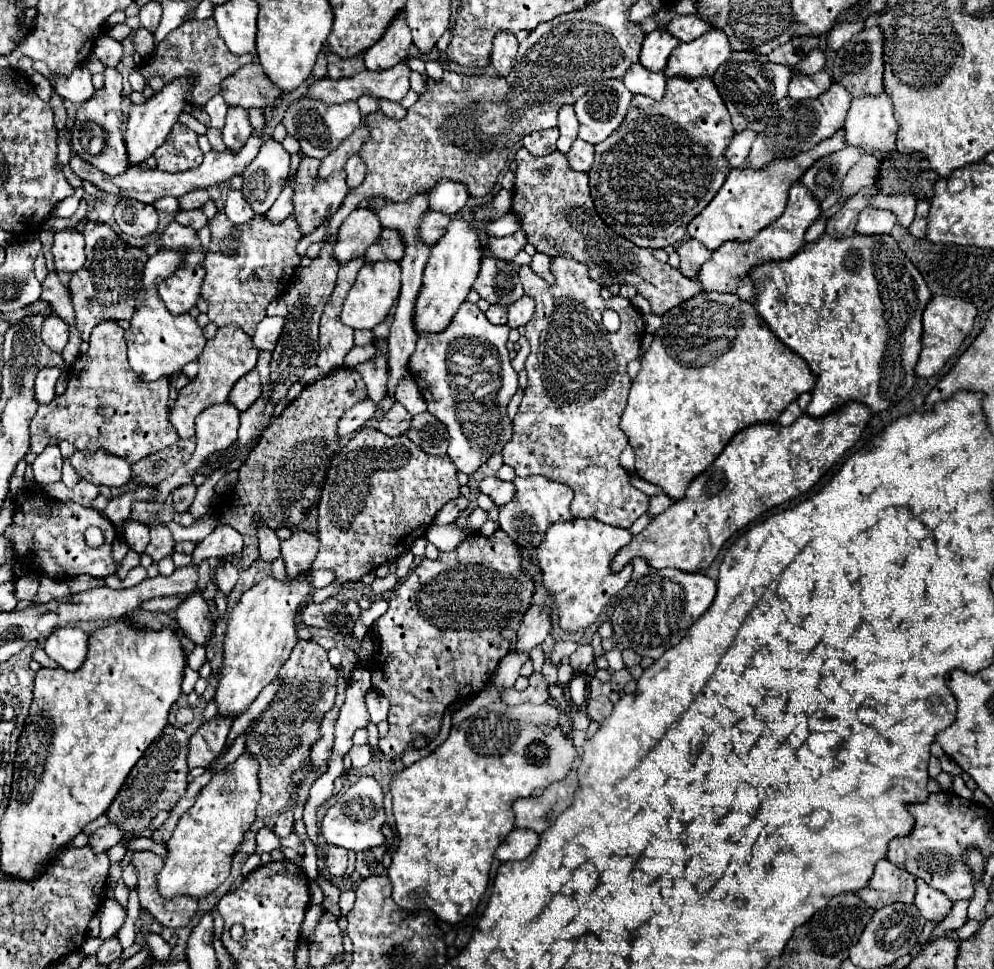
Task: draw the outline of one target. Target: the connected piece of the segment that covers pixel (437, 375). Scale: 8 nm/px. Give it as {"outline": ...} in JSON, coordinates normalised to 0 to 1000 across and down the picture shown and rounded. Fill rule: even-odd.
{"outline":[[[466,313],[462,323],[454,331],[454,335],[440,346],[424,346],[420,350],[420,360],[411,373],[413,387],[430,414],[430,424],[440,430],[452,447],[452,463],[450,470],[458,478],[460,486],[464,488],[478,488],[494,470],[504,467],[506,459],[516,451],[516,434],[510,428],[510,418],[518,408],[522,395],[520,385],[514,379],[512,362],[510,362],[510,335],[494,335],[488,323],[482,321],[478,313]]]}

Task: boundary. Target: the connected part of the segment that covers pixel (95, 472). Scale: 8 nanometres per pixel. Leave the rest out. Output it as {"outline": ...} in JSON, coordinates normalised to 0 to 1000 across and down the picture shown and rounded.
{"outline":[[[77,465],[71,472],[71,480],[84,492],[86,496],[92,496],[96,501],[108,501],[108,503],[124,503],[132,496],[134,486],[132,480],[120,472],[112,472],[108,467],[94,467],[84,470]]]}

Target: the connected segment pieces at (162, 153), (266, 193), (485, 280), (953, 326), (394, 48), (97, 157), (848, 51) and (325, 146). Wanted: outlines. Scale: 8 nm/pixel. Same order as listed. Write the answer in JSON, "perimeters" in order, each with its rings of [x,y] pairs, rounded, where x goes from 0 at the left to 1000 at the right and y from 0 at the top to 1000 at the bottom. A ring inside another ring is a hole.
{"perimeters":[[[[182,127],[172,133],[168,146],[156,156],[160,176],[188,176],[200,172],[202,166],[204,156],[198,150],[198,137]]],[[[271,143],[263,150],[261,160],[244,179],[244,205],[251,214],[265,222],[279,207],[291,179],[291,158],[283,148]]],[[[488,265],[484,269],[482,286],[476,298],[484,304],[484,309],[494,315],[512,317],[514,313],[526,307],[526,296],[522,294],[522,273],[514,269],[500,269],[496,265]]],[[[939,307],[929,323],[929,348],[927,348],[927,368],[923,375],[923,389],[937,389],[947,383],[953,370],[967,358],[969,350],[975,346],[981,331],[981,315],[975,311],[965,311],[965,307]]],[[[403,13],[389,30],[389,34],[367,55],[367,71],[387,73],[407,63],[413,49],[413,30]]],[[[108,69],[104,77],[106,77],[104,90],[96,94],[94,100],[86,104],[84,108],[79,108],[75,115],[75,131],[73,131],[71,150],[77,156],[77,160],[86,164],[88,168],[96,170],[108,181],[120,181],[128,176],[130,172],[126,143],[124,143],[124,119],[122,119],[124,84],[122,84],[122,75],[116,69]]],[[[884,28],[868,30],[856,42],[852,42],[840,59],[838,84],[848,88],[856,100],[882,100],[888,94],[888,34]]],[[[303,100],[303,102],[291,104],[287,119],[285,119],[285,129],[289,137],[299,141],[303,156],[309,162],[317,162],[317,164],[325,164],[329,158],[337,156],[339,150],[361,131],[361,127],[363,127],[363,119],[361,119],[361,110],[357,104],[325,108],[325,104]],[[315,119],[317,119],[317,127],[313,127]]]]}

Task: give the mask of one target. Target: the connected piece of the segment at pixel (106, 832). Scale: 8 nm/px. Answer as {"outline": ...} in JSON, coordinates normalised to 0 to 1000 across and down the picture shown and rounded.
{"outline":[[[106,851],[106,853],[100,853],[92,866],[90,866],[90,872],[94,874],[96,880],[104,880],[104,878],[110,878],[116,870],[122,868],[122,864],[126,862],[124,856],[120,856],[118,851]]]}

